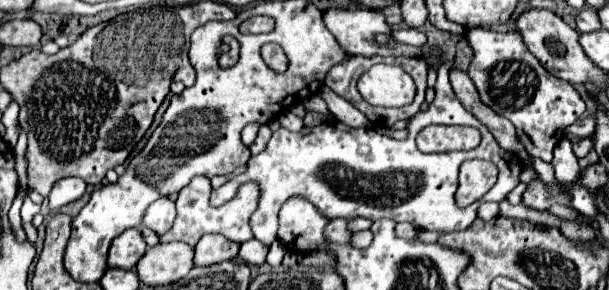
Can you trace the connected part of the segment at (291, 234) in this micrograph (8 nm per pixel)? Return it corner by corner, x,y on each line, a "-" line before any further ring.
290,198
280,210
280,228
278,238
292,252
306,252
318,244
326,244
322,236
328,220
312,208
312,204
302,198

